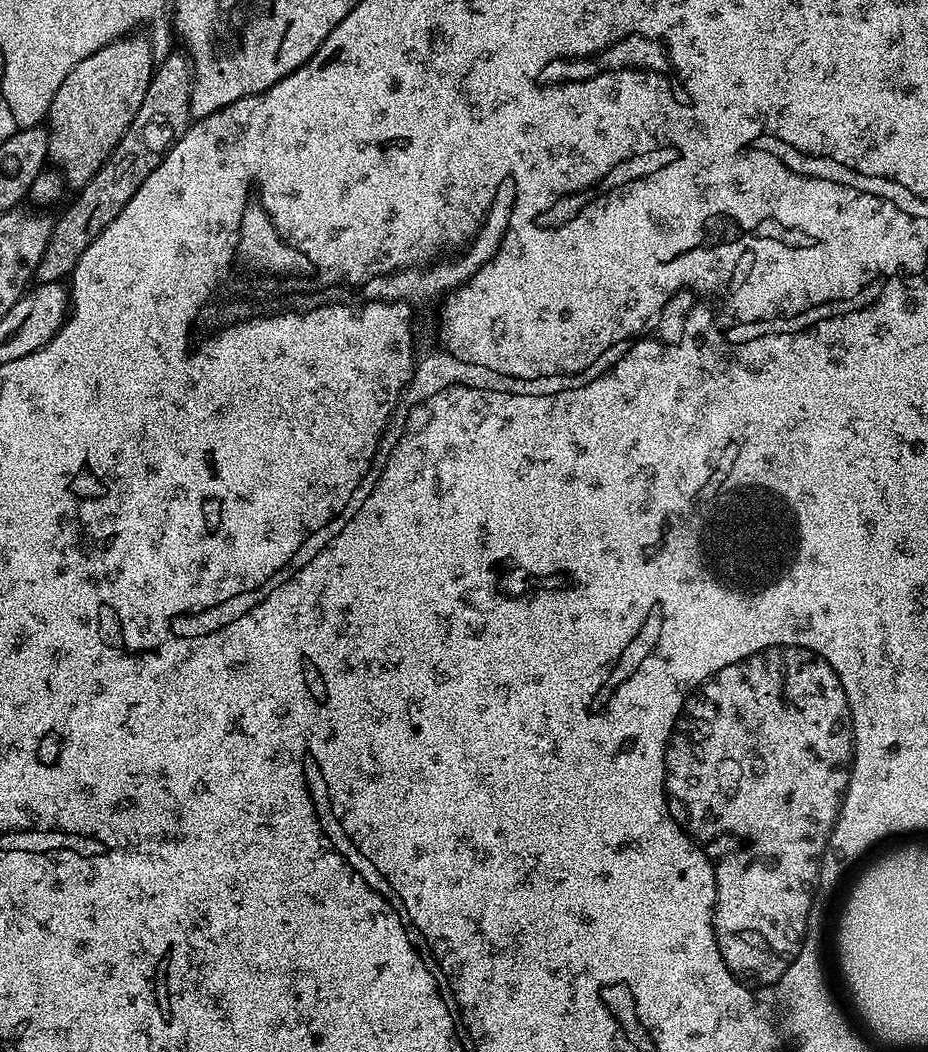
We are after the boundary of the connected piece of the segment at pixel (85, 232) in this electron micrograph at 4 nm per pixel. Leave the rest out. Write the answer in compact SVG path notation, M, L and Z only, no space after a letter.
M173 50L166 59L155 65L150 86L146 90L146 98L142 98L142 106L138 106L138 114L134 114L134 122L122 134L118 146L114 146L112 156L86 182L84 187L75 193L72 205L61 214L52 225L52 237L46 246L46 254L42 254L42 262L38 262L35 279L41 284L55 284L69 279L82 254L86 254L86 246L122 214L126 202L134 198L138 186L150 178L150 174L164 160L168 149L184 136L190 123L190 94L192 93L192 62L183 51Z

